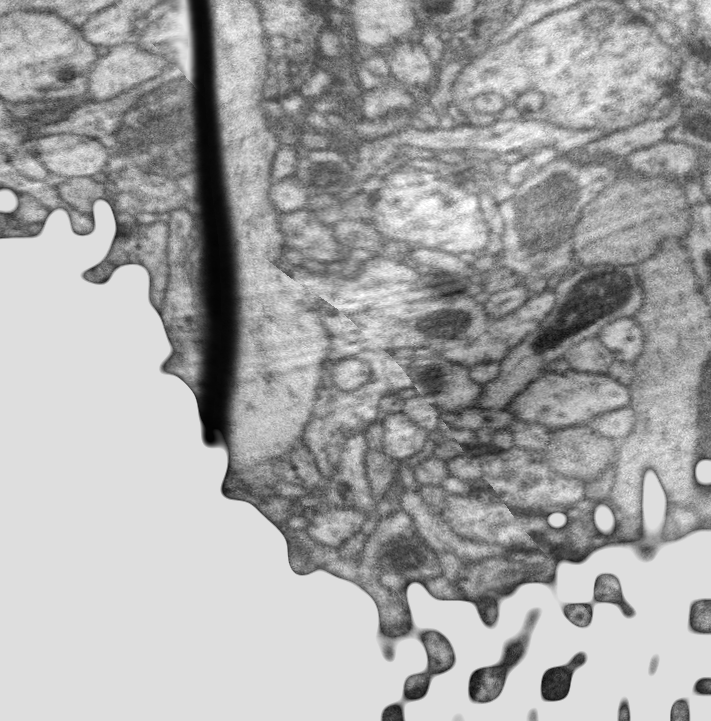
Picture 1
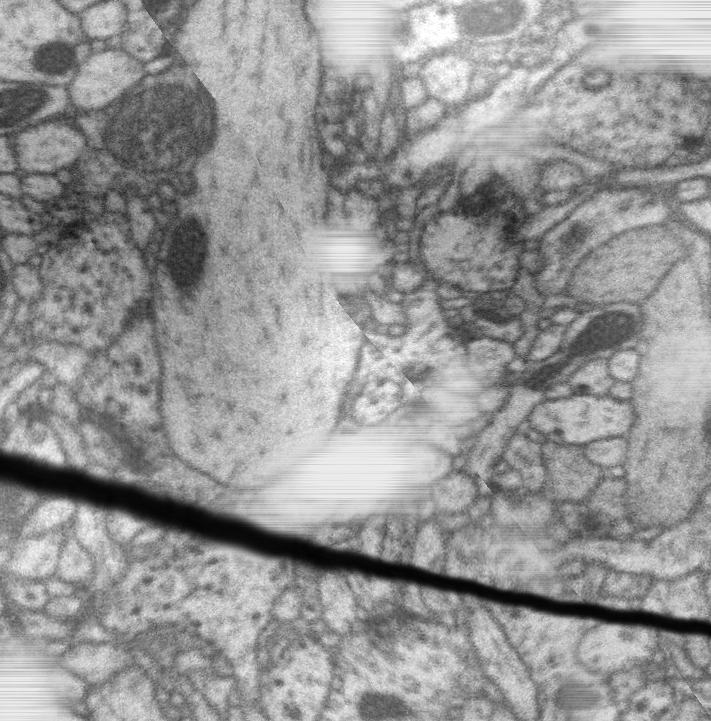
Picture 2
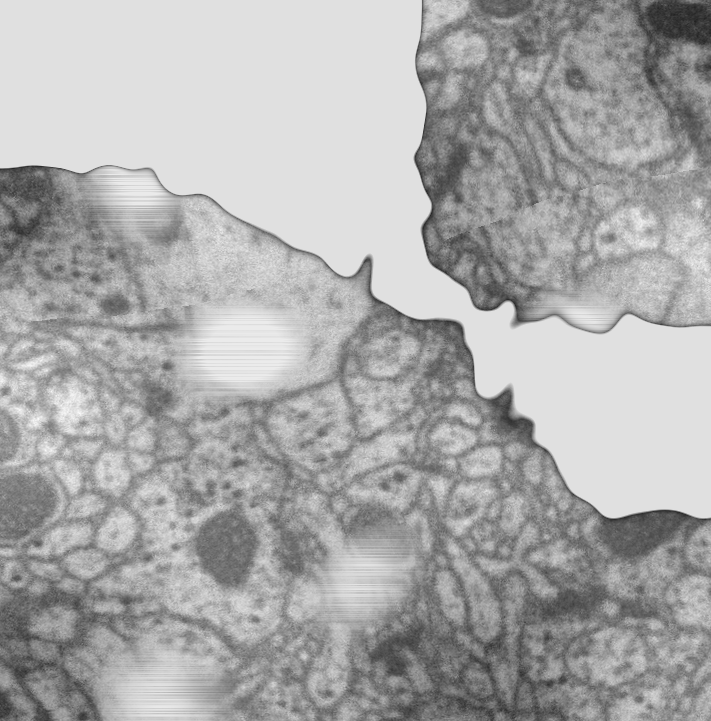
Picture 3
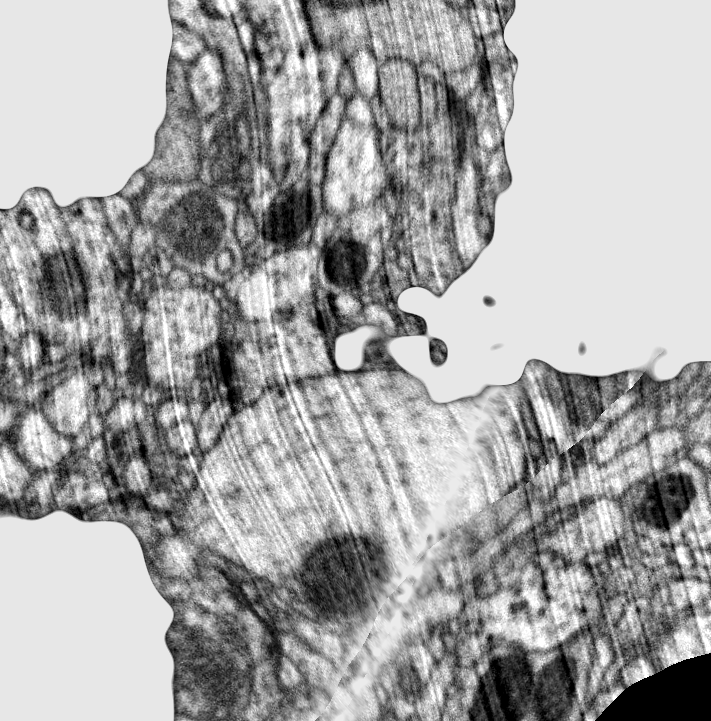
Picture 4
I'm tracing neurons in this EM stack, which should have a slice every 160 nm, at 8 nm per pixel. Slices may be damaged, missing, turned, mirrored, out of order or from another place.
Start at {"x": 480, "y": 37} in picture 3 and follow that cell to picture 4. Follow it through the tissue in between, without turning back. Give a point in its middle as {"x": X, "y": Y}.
{"x": 69, "y": 403}

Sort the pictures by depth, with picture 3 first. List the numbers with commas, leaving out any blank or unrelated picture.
3, 2, 1, 4

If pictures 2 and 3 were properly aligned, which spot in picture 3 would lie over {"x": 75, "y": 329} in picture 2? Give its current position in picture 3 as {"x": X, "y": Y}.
{"x": 52, "y": 311}

